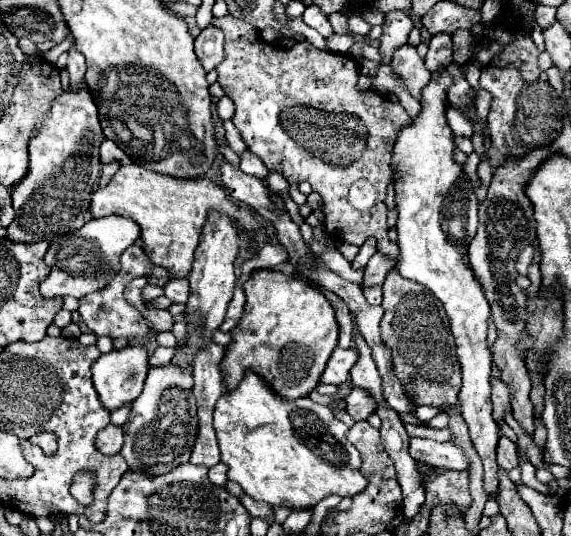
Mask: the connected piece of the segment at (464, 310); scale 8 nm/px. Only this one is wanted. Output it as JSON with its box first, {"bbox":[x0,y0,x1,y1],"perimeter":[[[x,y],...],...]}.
{"bbox":[392,66,500,490],"perimeter":[[[442,66],[436,76],[422,88],[420,98],[420,112],[412,118],[412,122],[398,130],[398,138],[394,144],[392,156],[392,170],[394,170],[394,190],[396,190],[396,210],[398,210],[398,246],[400,246],[400,260],[398,272],[418,284],[424,284],[442,304],[450,318],[450,330],[456,340],[458,362],[462,366],[462,390],[458,394],[462,418],[470,428],[470,438],[478,456],[484,464],[484,490],[496,490],[496,444],[500,438],[500,428],[492,418],[492,400],[490,400],[490,370],[492,370],[492,354],[486,342],[488,318],[490,318],[490,304],[484,298],[482,286],[474,278],[472,270],[464,262],[468,252],[468,242],[476,236],[478,228],[478,198],[472,186],[472,180],[466,176],[462,164],[454,160],[454,132],[446,120],[446,102],[448,102],[448,88],[452,86],[450,72]]]}

